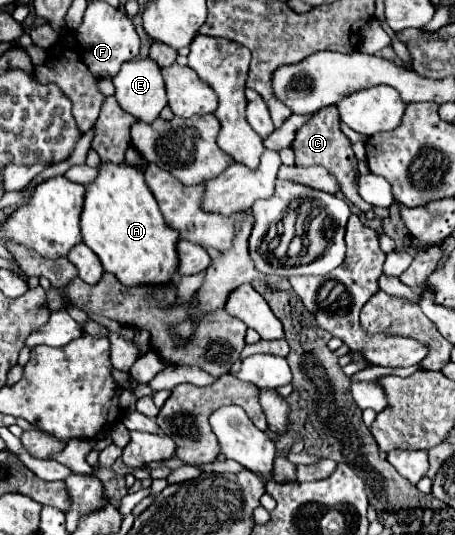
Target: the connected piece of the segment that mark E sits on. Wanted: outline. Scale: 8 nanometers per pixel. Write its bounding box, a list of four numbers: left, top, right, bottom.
[113,59,167,123]

